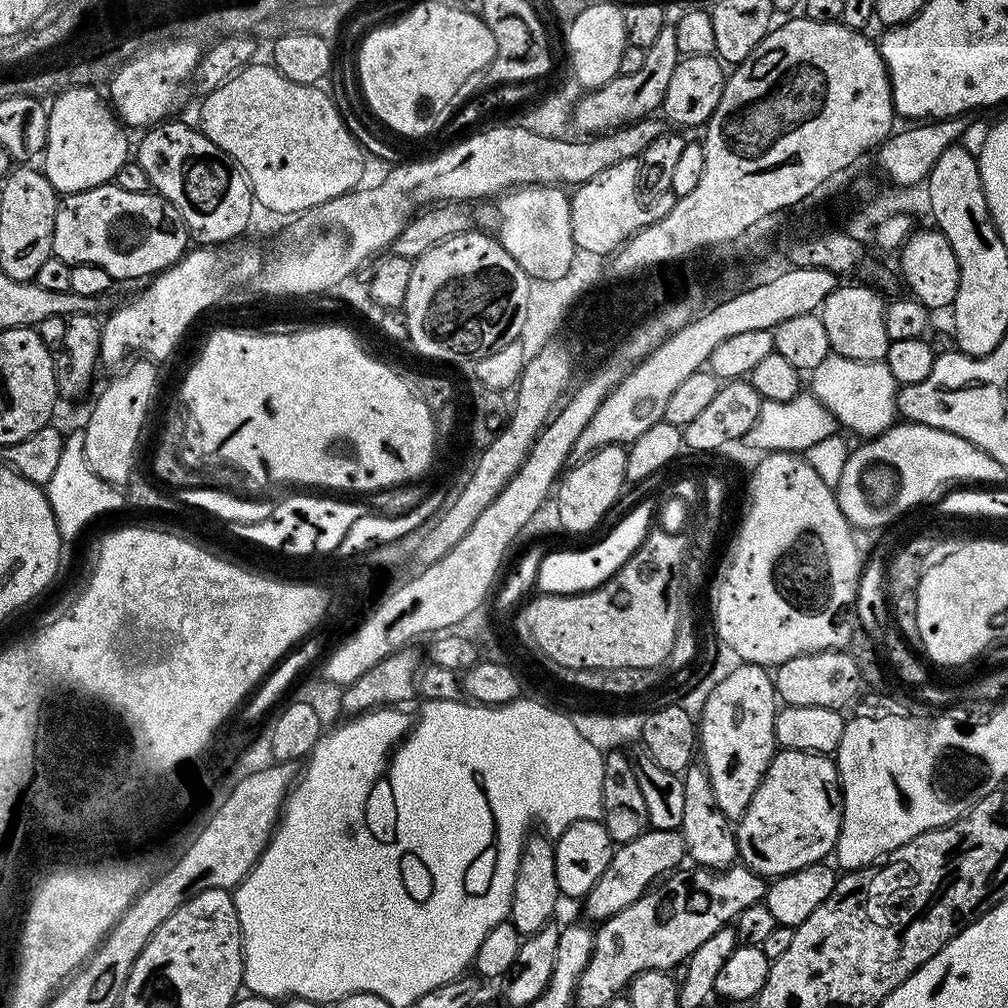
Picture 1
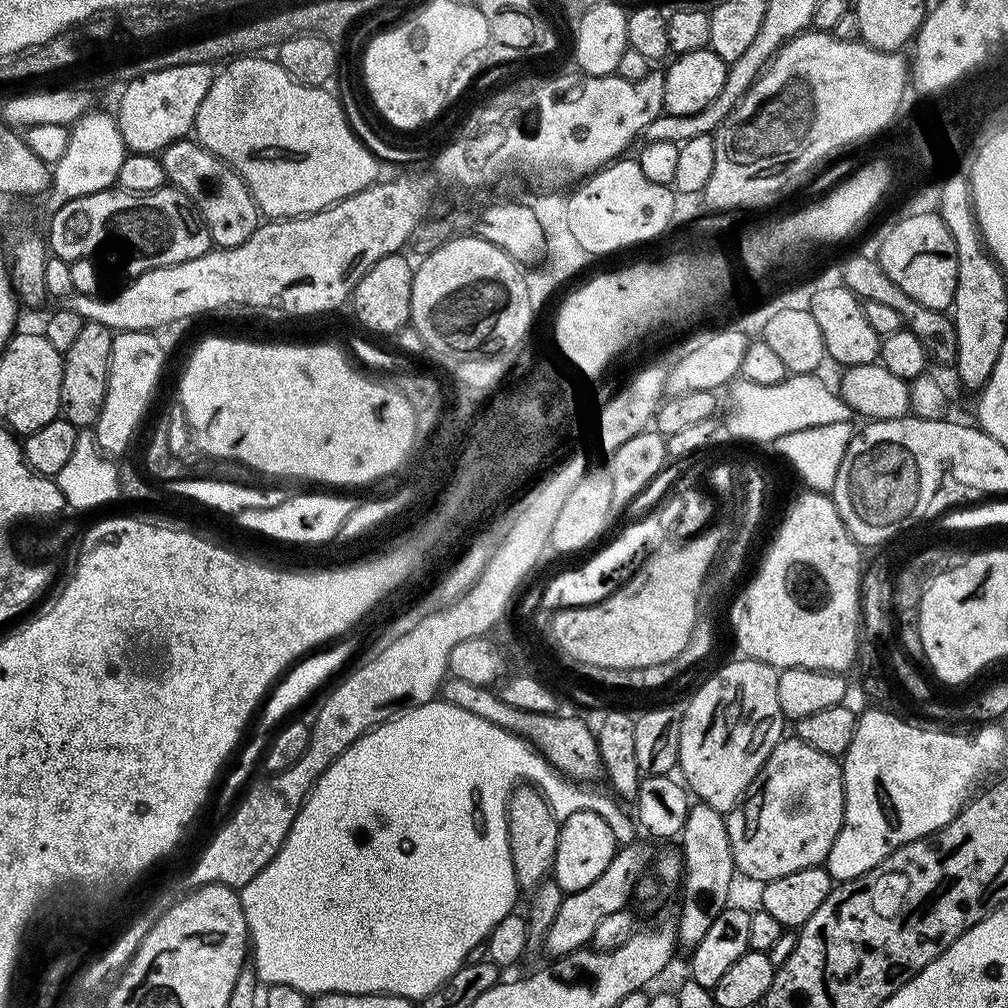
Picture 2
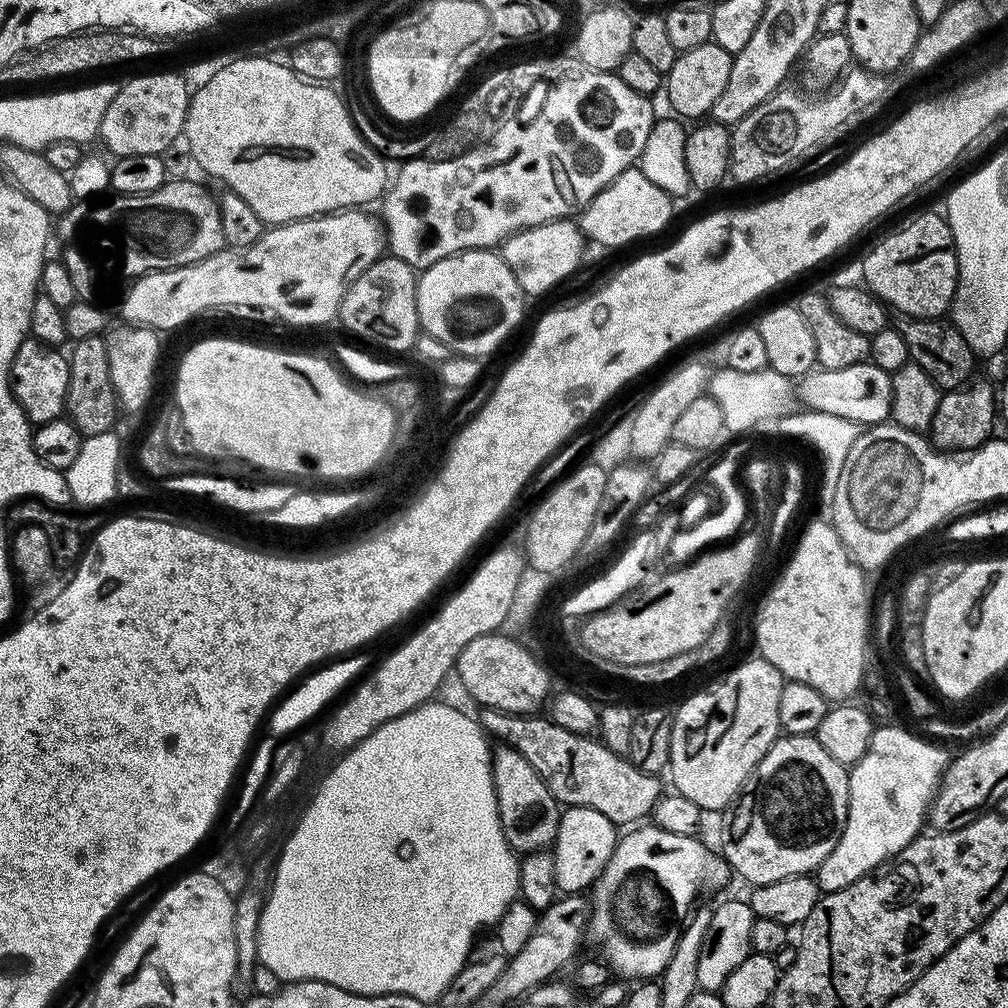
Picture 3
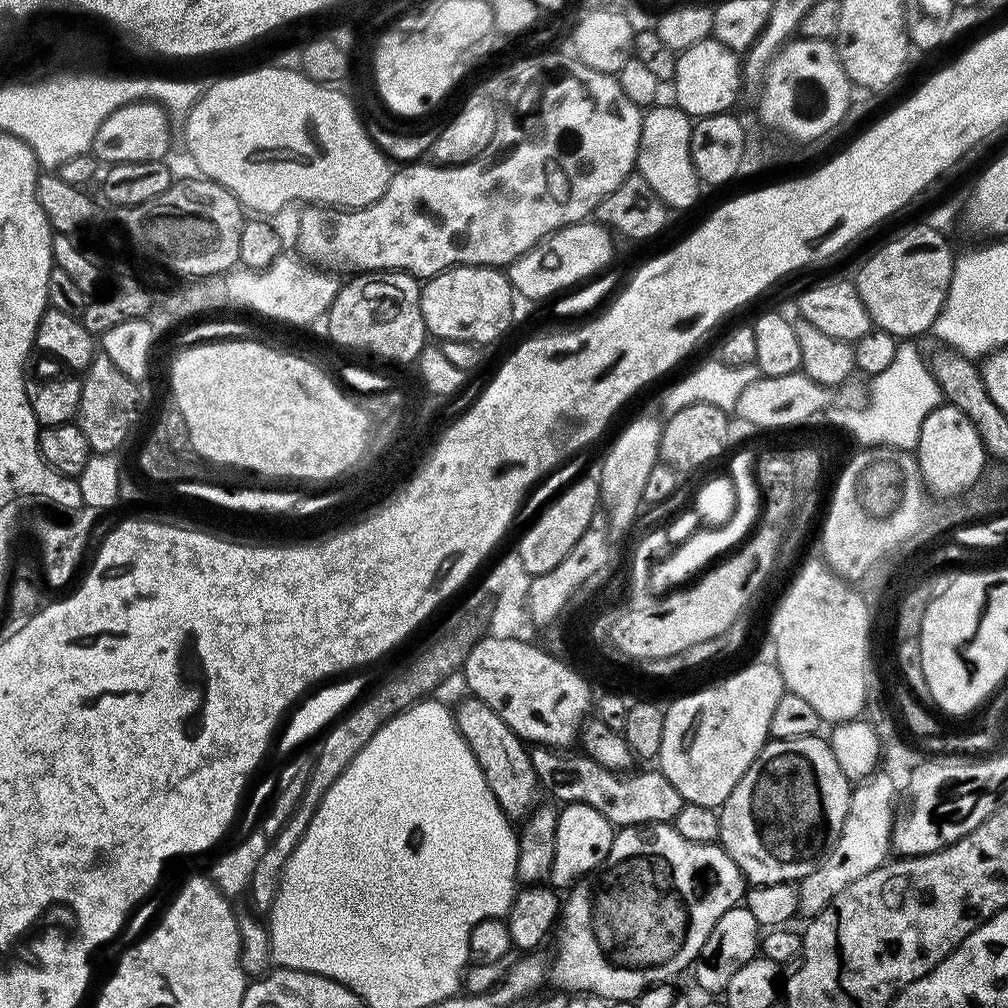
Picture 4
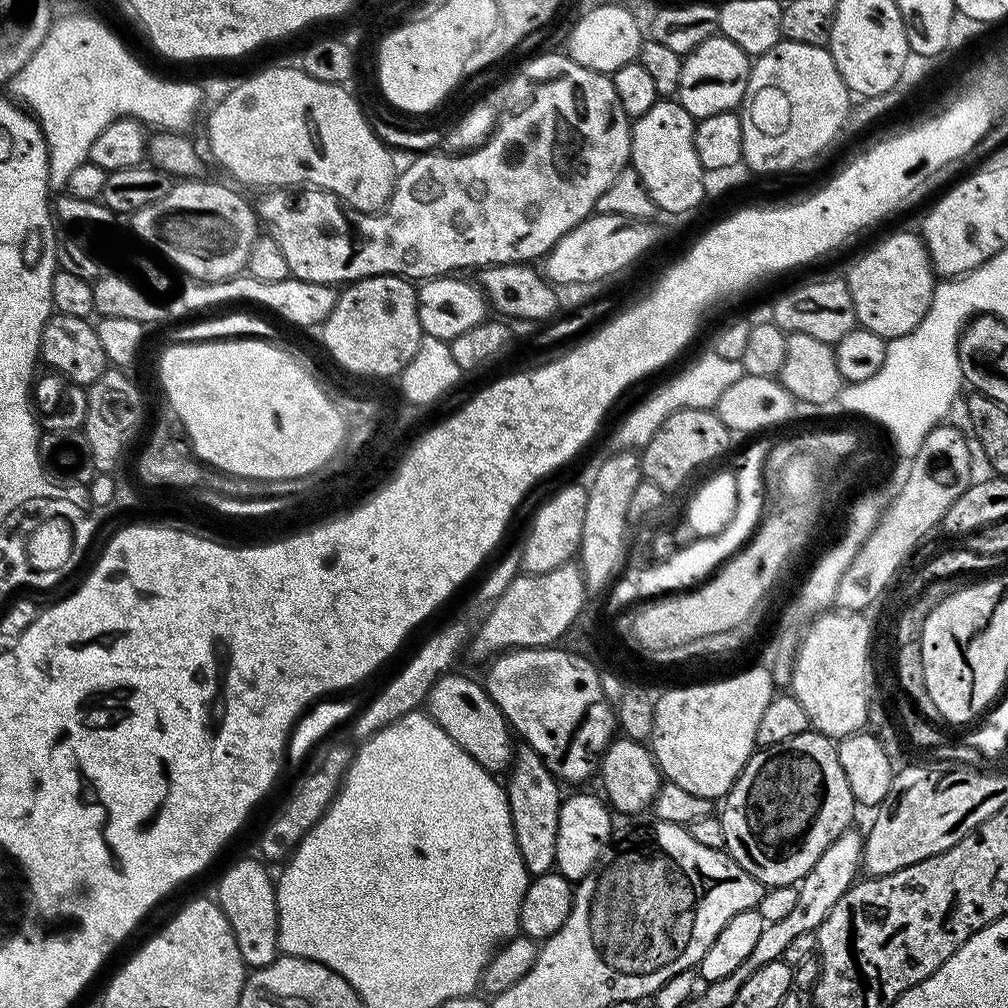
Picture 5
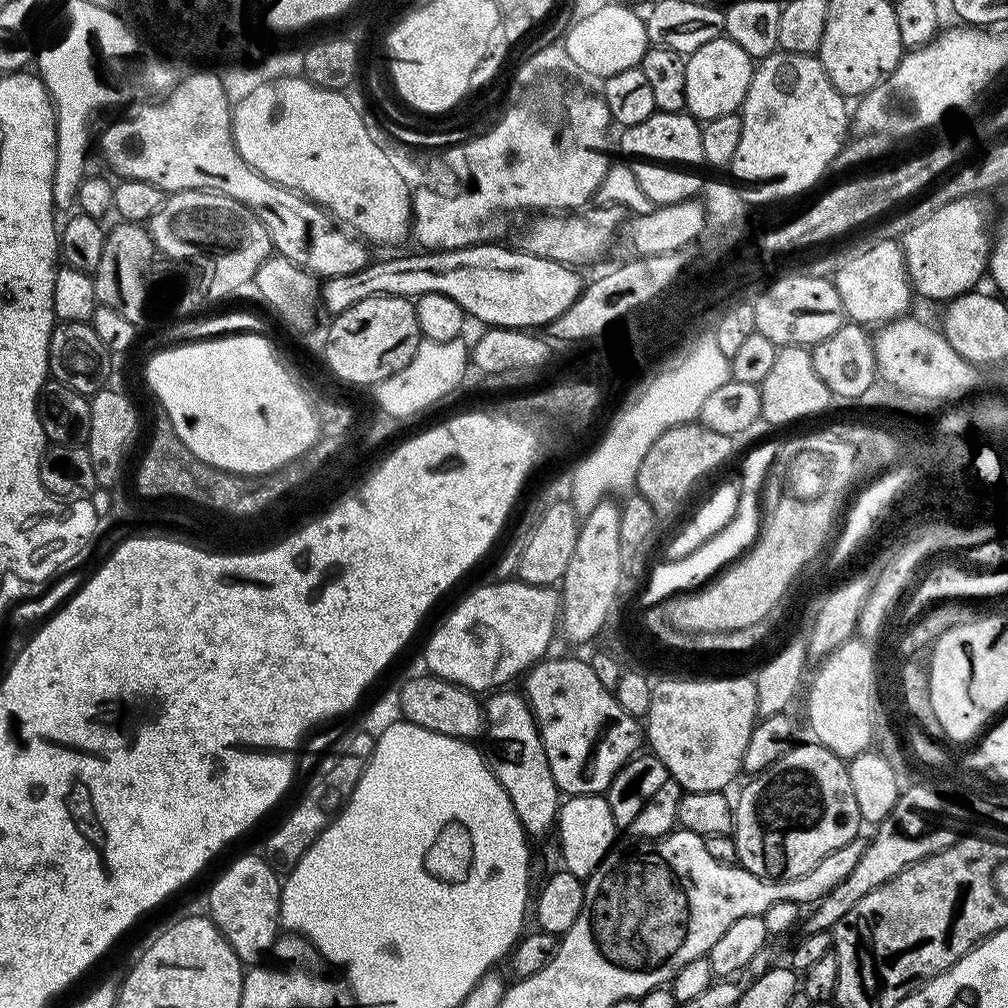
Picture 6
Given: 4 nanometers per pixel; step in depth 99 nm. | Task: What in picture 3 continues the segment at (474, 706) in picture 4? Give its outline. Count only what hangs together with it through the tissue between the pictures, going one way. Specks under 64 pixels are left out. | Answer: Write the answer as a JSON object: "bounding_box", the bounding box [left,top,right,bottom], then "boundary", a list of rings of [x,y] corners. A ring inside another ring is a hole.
{"bounding_box":[492,746,562,854],"boundary":[[[500,746],[492,754],[492,781],[498,818],[512,851],[527,854],[551,849],[556,843],[562,808],[556,803],[554,794],[550,794],[546,782],[542,782],[538,770],[534,770],[534,766],[530,766],[530,762],[526,762],[516,748]]]}

